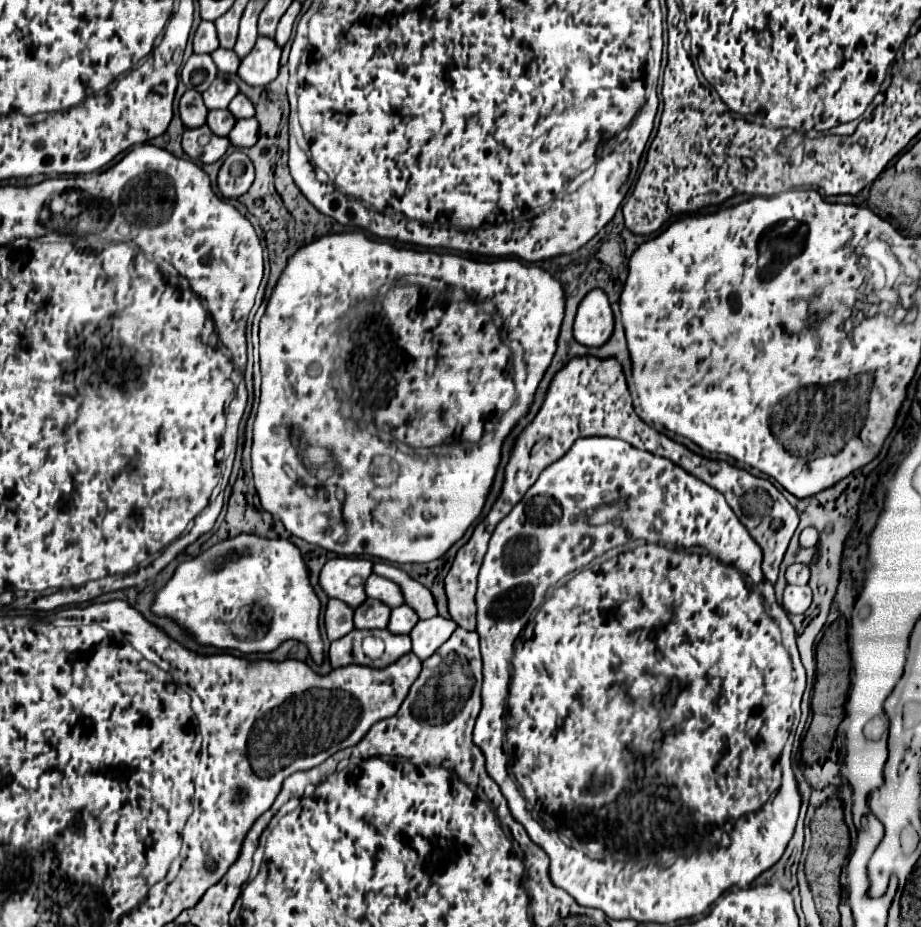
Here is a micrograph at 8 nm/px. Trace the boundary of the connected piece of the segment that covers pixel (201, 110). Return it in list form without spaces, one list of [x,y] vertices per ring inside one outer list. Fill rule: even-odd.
[[[186,91],[180,99],[180,117],[188,129],[206,123],[206,105],[198,91]]]

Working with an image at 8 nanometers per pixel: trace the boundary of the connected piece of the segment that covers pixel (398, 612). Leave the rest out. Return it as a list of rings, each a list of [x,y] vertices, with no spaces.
[[[400,605],[396,609],[392,609],[392,615],[390,615],[390,623],[388,623],[388,629],[392,633],[410,633],[414,629],[414,625],[420,621],[420,617],[416,615],[416,611],[408,605]]]

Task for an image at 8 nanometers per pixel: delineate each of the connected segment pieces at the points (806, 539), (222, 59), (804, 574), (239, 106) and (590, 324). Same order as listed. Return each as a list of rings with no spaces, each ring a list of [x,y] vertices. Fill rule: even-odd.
[[[806,527],[800,533],[800,545],[802,547],[814,547],[818,543],[818,531],[814,527]]]
[[[218,47],[218,49],[212,53],[212,59],[214,59],[216,67],[218,67],[222,73],[236,73],[236,71],[238,71],[240,57],[238,57],[232,49],[222,49],[222,47]]]
[[[794,563],[786,569],[786,581],[790,585],[806,585],[810,579],[810,569],[804,563]]]
[[[238,93],[238,95],[232,99],[232,103],[230,103],[228,109],[232,111],[232,115],[234,115],[236,119],[242,119],[242,117],[254,117],[254,115],[256,115],[252,101],[250,101],[246,95],[242,95],[242,93]]]
[[[590,291],[578,307],[574,339],[586,347],[602,347],[614,329],[614,315],[604,291]]]

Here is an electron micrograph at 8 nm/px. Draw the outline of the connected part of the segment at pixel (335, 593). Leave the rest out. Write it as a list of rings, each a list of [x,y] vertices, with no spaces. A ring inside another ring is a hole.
[[[336,557],[330,559],[320,573],[320,585],[332,599],[340,599],[352,609],[364,603],[366,593],[364,587],[352,587],[348,585],[348,579],[354,575],[360,575],[364,581],[370,577],[374,563],[368,559],[356,559],[356,557]]]

